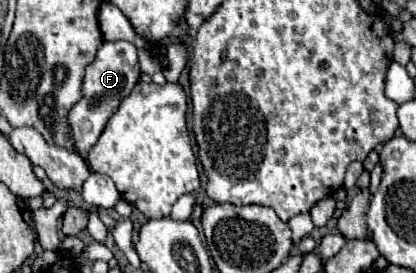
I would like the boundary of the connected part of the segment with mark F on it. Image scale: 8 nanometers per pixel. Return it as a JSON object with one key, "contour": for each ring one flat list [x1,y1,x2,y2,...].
{"contour":[[118,40,118,42,104,42,100,46,94,62,86,70,82,100,68,114,72,138,82,156,88,154,88,150,96,144,100,130,104,130,104,122,108,122,108,118,116,112,116,106,122,102,122,98,126,98,132,92,132,86,138,82,138,78,140,78,138,48,134,44]]}

